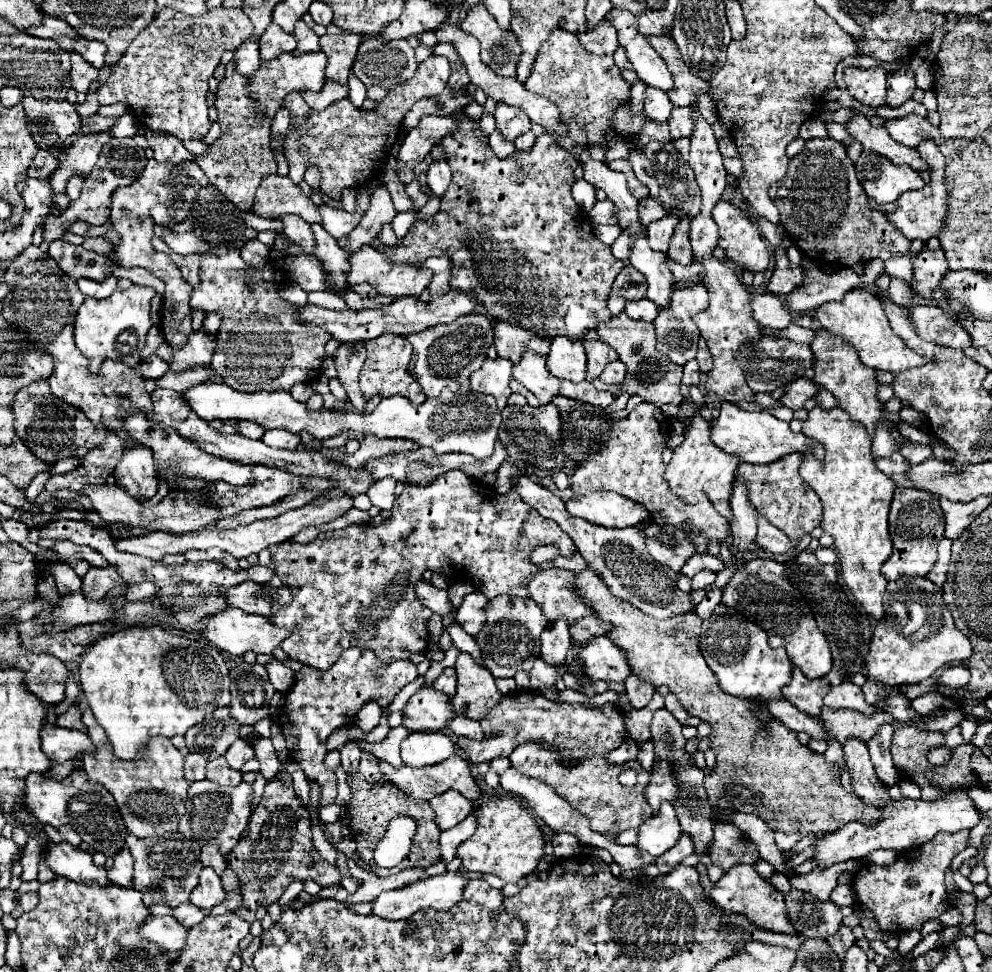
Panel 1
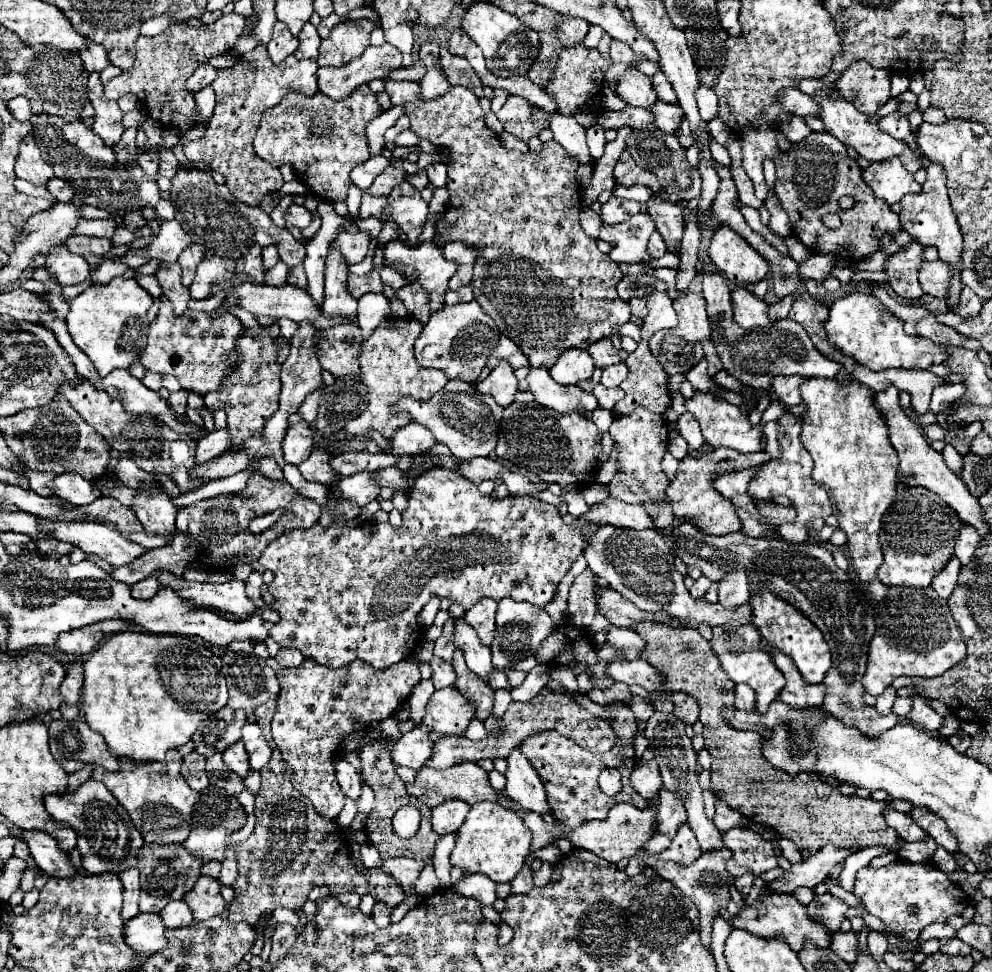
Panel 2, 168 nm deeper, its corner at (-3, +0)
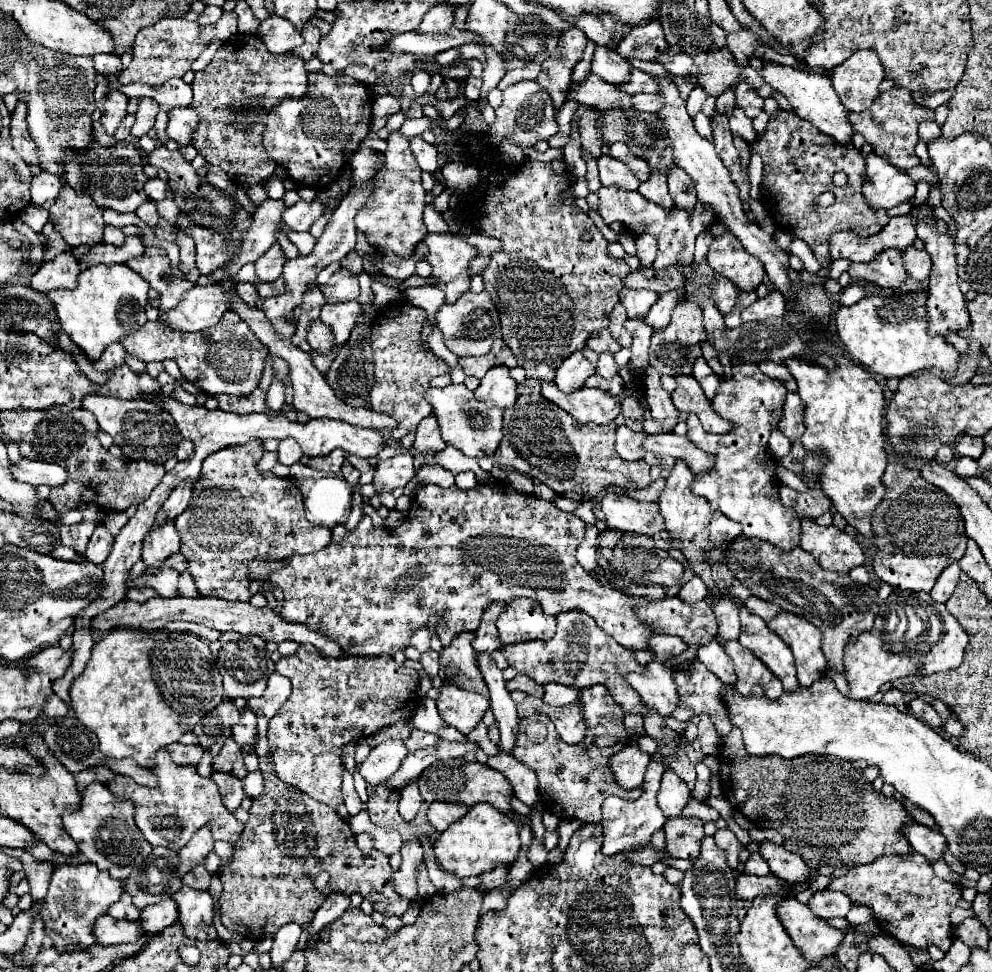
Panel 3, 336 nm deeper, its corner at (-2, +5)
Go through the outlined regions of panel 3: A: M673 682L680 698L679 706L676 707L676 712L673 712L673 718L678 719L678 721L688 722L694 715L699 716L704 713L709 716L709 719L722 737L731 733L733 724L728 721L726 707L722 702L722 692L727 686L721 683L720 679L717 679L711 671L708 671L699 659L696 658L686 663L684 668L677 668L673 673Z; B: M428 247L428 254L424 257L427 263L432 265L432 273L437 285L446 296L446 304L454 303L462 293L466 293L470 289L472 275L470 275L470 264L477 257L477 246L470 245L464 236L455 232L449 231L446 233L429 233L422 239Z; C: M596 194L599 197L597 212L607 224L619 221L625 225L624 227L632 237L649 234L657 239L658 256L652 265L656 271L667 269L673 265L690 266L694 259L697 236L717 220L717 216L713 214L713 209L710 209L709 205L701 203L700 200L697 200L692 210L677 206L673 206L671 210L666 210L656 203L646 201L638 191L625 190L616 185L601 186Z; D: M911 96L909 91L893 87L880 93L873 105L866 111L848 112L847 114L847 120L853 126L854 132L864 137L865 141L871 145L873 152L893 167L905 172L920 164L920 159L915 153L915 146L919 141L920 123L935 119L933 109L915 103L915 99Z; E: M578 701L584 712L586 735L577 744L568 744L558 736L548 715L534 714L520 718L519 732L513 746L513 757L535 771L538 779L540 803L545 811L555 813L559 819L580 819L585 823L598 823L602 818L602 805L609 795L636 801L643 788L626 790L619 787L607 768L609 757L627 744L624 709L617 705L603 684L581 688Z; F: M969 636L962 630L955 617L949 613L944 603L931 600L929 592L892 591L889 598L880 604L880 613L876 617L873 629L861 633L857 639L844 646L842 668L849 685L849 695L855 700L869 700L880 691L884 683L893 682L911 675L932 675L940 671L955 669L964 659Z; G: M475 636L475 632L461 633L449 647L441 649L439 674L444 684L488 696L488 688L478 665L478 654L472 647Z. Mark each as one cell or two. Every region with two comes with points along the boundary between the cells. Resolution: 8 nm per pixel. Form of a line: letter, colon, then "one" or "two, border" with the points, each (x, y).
A: one
B: one
C: one
D: one
E: one
F: one
G: one

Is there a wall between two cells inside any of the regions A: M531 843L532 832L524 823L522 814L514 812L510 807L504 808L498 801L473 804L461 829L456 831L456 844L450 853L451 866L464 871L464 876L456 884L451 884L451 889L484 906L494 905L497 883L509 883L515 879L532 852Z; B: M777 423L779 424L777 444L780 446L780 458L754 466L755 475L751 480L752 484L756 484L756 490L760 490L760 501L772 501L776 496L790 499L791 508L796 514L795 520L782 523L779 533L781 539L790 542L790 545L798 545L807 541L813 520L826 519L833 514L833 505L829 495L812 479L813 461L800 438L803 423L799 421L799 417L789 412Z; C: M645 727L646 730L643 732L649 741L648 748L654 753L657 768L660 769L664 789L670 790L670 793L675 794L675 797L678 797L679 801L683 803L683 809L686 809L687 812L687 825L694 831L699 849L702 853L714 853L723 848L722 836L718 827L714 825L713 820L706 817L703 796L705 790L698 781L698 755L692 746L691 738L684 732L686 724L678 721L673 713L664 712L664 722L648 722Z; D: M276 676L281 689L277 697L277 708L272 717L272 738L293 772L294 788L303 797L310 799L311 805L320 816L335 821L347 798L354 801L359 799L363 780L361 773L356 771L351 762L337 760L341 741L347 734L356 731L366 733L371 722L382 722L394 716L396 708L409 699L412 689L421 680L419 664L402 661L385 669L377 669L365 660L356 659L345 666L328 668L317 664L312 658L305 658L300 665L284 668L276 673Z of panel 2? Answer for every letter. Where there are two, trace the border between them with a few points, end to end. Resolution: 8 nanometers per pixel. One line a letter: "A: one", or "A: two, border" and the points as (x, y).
A: two, border (464, 874), (472, 872), (485, 873), (497, 882)
B: one
C: one
D: two, border (336, 758), (334, 761), (336, 778), (342, 792), (347, 797)

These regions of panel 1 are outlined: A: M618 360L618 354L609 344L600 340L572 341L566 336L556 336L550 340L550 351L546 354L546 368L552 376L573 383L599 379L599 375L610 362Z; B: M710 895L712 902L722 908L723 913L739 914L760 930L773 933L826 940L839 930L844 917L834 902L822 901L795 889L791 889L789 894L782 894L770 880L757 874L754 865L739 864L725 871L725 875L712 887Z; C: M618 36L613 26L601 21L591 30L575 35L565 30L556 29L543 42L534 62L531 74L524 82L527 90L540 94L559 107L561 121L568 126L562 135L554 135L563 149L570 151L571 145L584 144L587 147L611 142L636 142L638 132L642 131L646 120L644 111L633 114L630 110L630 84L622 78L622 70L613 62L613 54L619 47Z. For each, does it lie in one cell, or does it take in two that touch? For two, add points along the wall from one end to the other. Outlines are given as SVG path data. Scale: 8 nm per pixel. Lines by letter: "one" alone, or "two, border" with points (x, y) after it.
A: two, border (582, 341), (585, 353), (586, 378)
B: two, border (784, 895), (788, 920), (798, 934)
C: two, border (578, 35), (577, 37), (581, 45), (588, 51), (595, 54), (612, 55)

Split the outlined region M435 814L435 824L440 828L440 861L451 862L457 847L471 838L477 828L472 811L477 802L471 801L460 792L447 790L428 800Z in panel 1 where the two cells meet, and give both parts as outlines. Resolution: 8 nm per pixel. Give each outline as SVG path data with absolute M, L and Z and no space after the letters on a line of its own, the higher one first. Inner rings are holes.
M447 790L428 800L435 814L435 824L443 830L450 830L467 819L468 814L474 811L477 802L471 801L460 792Z
M469 813L467 819L460 822L450 830L441 831L440 835L440 861L444 864L451 862L456 856L457 847L471 838L477 828L477 820L473 813Z

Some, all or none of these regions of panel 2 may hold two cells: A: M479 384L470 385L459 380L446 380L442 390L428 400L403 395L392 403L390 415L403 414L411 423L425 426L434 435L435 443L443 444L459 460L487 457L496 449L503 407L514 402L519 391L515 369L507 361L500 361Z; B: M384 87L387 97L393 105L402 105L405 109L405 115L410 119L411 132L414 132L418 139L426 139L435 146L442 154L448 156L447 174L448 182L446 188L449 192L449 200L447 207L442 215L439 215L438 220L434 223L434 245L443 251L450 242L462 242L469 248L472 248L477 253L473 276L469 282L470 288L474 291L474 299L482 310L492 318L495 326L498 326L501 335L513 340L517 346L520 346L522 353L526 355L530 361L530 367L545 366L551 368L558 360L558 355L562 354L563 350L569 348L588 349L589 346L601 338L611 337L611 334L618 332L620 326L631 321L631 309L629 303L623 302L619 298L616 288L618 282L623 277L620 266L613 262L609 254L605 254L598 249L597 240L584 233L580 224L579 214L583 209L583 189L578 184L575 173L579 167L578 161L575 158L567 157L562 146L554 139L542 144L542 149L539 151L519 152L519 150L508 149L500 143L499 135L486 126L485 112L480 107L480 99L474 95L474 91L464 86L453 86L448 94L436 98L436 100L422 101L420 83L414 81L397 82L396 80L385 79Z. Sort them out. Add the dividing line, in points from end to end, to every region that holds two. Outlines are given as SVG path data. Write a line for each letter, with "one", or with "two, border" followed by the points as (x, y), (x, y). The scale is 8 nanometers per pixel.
A: two, border (474, 385), (473, 387), (477, 391), (487, 393), (502, 407)
B: one

